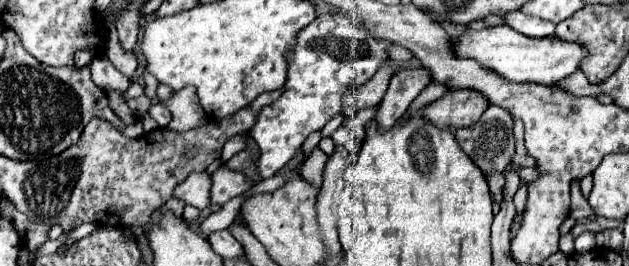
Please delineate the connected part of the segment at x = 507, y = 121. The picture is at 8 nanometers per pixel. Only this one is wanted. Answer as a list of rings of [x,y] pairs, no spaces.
[[[489,106],[479,122],[475,122],[469,128],[459,128],[453,134],[461,150],[483,170],[483,174],[505,172],[505,168],[511,164],[511,158],[515,154],[515,136],[513,136],[513,116],[507,110],[499,106]]]

